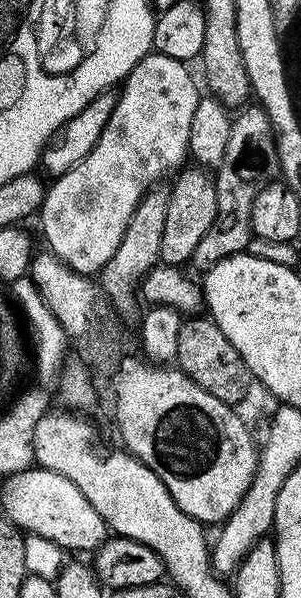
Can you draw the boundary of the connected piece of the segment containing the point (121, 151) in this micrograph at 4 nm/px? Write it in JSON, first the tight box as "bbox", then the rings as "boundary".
{"bbox":[40,53,200,274],"boundary":[[[147,53],[121,82],[112,119],[100,131],[96,147],[72,171],[53,178],[47,188],[40,210],[42,233],[50,244],[49,252],[76,272],[101,274],[108,259],[116,255],[124,227],[128,227],[142,196],[159,184],[169,169],[177,170],[181,161],[187,160],[188,131],[200,90],[186,69],[183,62],[168,55]]]}

